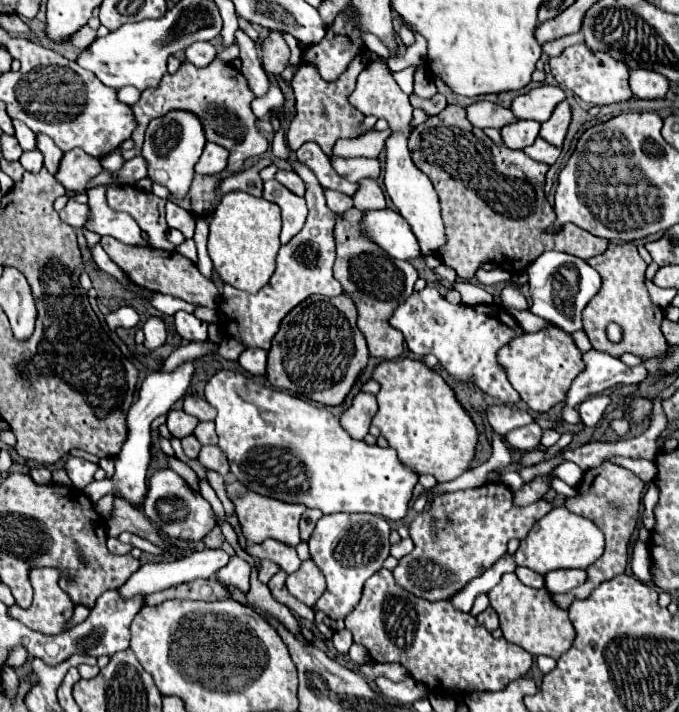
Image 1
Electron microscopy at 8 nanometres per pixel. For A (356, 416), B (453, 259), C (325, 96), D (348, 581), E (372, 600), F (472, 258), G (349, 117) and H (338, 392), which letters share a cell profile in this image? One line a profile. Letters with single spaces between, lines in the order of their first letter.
A
B F
C G
D
E
H

